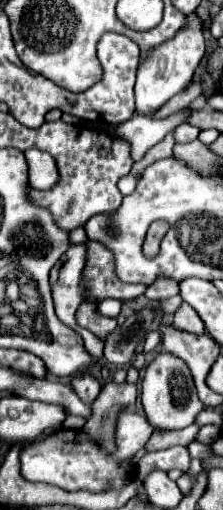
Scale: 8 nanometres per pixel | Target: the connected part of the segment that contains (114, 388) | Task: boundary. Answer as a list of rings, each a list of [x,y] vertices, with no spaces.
[[[107,383],[93,403],[93,413],[89,421],[85,423],[83,431],[87,431],[97,443],[101,443],[107,451],[113,451],[113,431],[115,431],[115,421],[117,415],[125,409],[135,405],[137,399],[137,387],[135,383]]]

